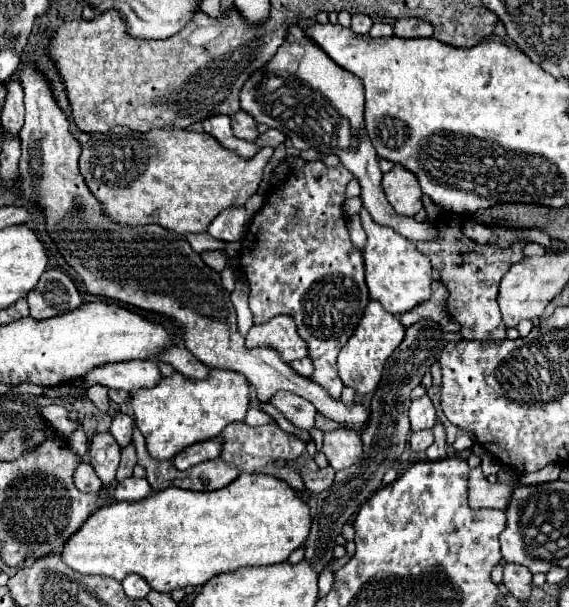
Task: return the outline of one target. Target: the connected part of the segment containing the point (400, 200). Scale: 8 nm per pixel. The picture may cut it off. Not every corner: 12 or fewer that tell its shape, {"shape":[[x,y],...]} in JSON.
{"shape":[[403,164],[383,174],[393,210],[415,216],[423,208],[419,180]]}

